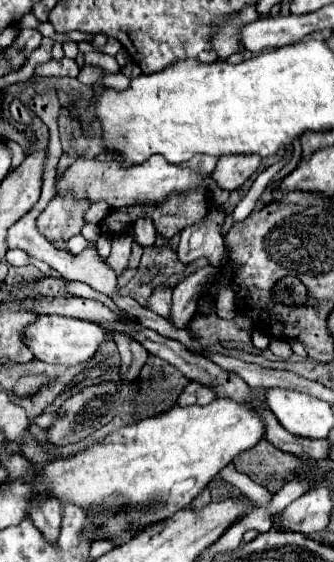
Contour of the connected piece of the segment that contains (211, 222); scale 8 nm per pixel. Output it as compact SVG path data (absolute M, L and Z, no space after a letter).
M211 209L201 223L183 229L177 247L179 261L187 265L199 257L207 257L213 267L223 267L225 245L221 235L221 223L223 223L223 213L219 213L219 209Z

